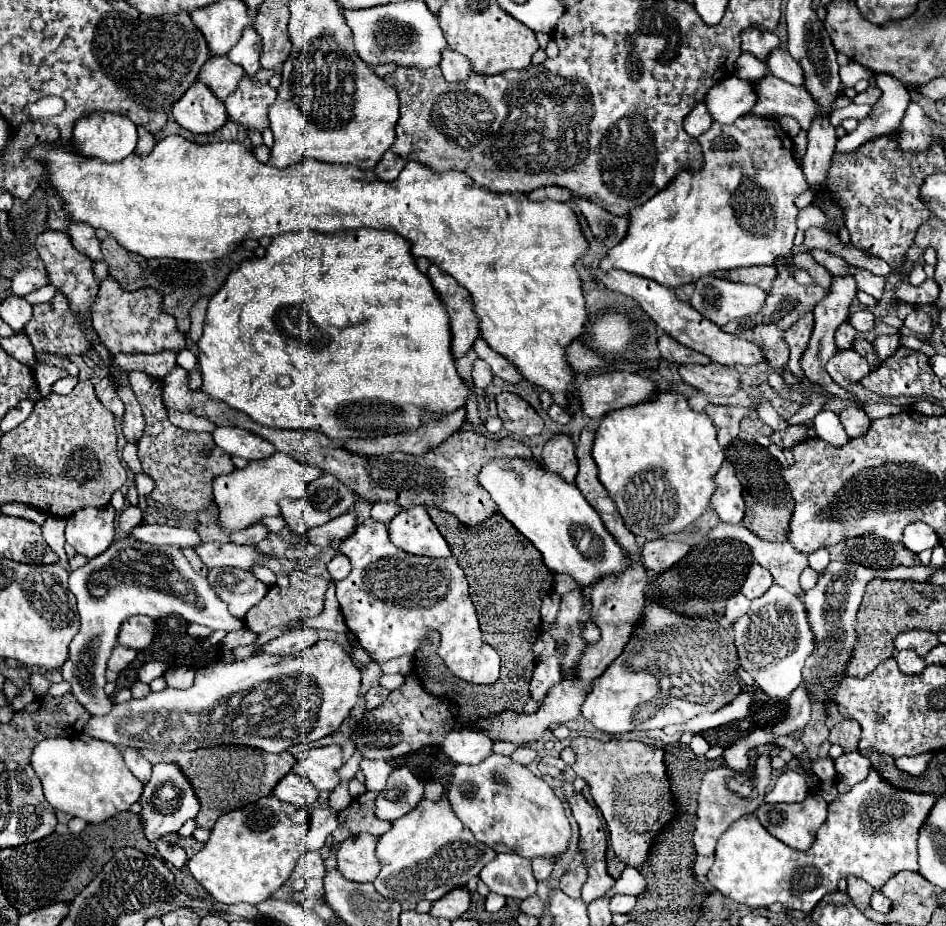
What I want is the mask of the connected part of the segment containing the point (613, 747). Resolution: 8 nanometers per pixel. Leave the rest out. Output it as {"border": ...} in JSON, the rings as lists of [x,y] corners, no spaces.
{"border":[[[573,737],[571,749],[577,755],[571,769],[591,787],[593,801],[607,821],[615,855],[625,865],[639,867],[647,857],[653,837],[677,815],[671,805],[669,781],[665,777],[663,749],[629,739],[611,739],[603,743],[589,737]]]}

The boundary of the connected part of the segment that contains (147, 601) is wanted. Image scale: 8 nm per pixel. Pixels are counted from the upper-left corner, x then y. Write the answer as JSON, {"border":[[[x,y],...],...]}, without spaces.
{"border":[[[115,539],[103,555],[97,555],[87,565],[71,571],[69,591],[77,597],[81,627],[69,645],[69,659],[65,661],[61,675],[71,683],[73,695],[91,715],[111,711],[113,703],[103,691],[105,669],[111,649],[117,645],[119,627],[127,617],[149,615],[163,621],[169,615],[181,615],[187,621],[197,621],[225,633],[243,629],[239,627],[239,619],[235,619],[227,611],[227,605],[213,593],[207,579],[191,569],[181,549],[169,545],[157,547],[137,539]]]}

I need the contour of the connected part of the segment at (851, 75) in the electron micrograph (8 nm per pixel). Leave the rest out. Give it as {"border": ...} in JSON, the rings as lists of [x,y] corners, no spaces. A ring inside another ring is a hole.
{"border":[[[855,61],[841,67],[841,81],[845,87],[855,87],[857,81],[871,79],[871,77],[873,77],[873,73],[869,69],[863,69],[863,65],[857,65]]]}

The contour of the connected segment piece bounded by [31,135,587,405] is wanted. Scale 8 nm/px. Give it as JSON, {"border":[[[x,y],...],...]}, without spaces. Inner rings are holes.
{"border":[[[169,135],[165,137],[161,143],[155,145],[155,149],[147,155],[147,157],[135,157],[129,155],[123,163],[103,163],[103,161],[95,161],[95,159],[83,159],[79,155],[75,155],[67,145],[39,145],[31,149],[31,155],[37,159],[45,161],[47,167],[47,185],[51,189],[55,189],[63,201],[65,201],[65,209],[69,211],[69,217],[73,221],[83,221],[89,223],[91,227],[101,227],[105,231],[109,231],[109,235],[115,235],[115,239],[119,241],[119,245],[123,245],[127,251],[139,253],[141,257],[147,259],[157,259],[157,257],[169,257],[169,259],[179,259],[179,261],[193,261],[193,263],[201,263],[201,261],[213,261],[219,259],[223,255],[227,255],[229,251],[233,251],[243,239],[259,239],[259,237],[275,237],[281,233],[289,233],[289,231],[303,231],[303,229],[313,229],[319,233],[339,233],[339,231],[353,231],[353,229],[363,229],[363,227],[371,227],[371,229],[383,229],[383,231],[393,231],[397,235],[401,235],[403,239],[407,239],[411,243],[411,251],[415,259],[425,257],[429,259],[433,265],[437,265],[441,271],[445,271],[447,275],[451,275],[461,287],[465,287],[471,295],[473,301],[473,311],[479,317],[479,331],[481,337],[489,343],[489,347],[497,353],[501,353],[503,357],[507,357],[513,365],[517,365],[517,369],[521,371],[521,375],[535,387],[541,387],[543,391],[549,391],[553,395],[553,401],[559,405],[565,405],[565,399],[569,393],[575,395],[575,377],[573,371],[569,367],[569,363],[565,361],[565,347],[577,339],[583,333],[583,327],[587,323],[587,311],[585,311],[585,299],[581,293],[581,279],[575,271],[575,261],[583,255],[583,251],[587,249],[587,241],[581,235],[579,223],[575,213],[571,211],[571,207],[567,203],[557,203],[557,201],[529,201],[527,195],[523,193],[493,193],[489,189],[477,189],[471,197],[469,197],[469,211],[465,205],[465,213],[461,211],[461,197],[459,197],[459,181],[473,181],[471,177],[467,177],[461,171],[447,171],[443,175],[437,175],[433,171],[429,171],[425,165],[417,163],[417,161],[409,161],[409,165],[399,173],[399,177],[391,183],[379,181],[375,179],[375,175],[355,169],[353,165],[329,165],[323,161],[313,161],[313,159],[303,159],[297,165],[285,167],[285,169],[277,169],[269,163],[259,163],[253,153],[237,141],[217,141],[217,143],[193,143],[187,141],[179,135]],[[217,221],[255,221],[255,223],[245,223],[241,227],[223,227],[223,231],[217,231]],[[259,221],[283,221],[283,227],[273,227],[267,223],[259,223]]]}

